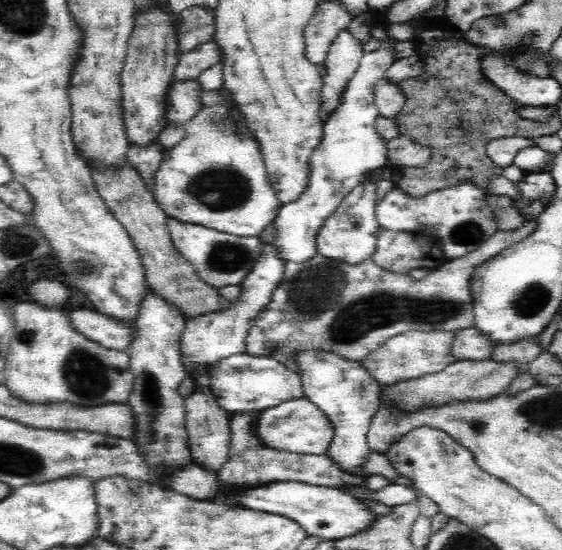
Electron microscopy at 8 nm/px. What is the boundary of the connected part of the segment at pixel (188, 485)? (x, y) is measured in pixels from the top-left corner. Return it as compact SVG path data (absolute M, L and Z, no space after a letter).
M193 463L185 471L177 473L173 491L178 491L197 500L208 500L216 492L216 475L217 473L208 473L208 471L199 469L196 463Z

